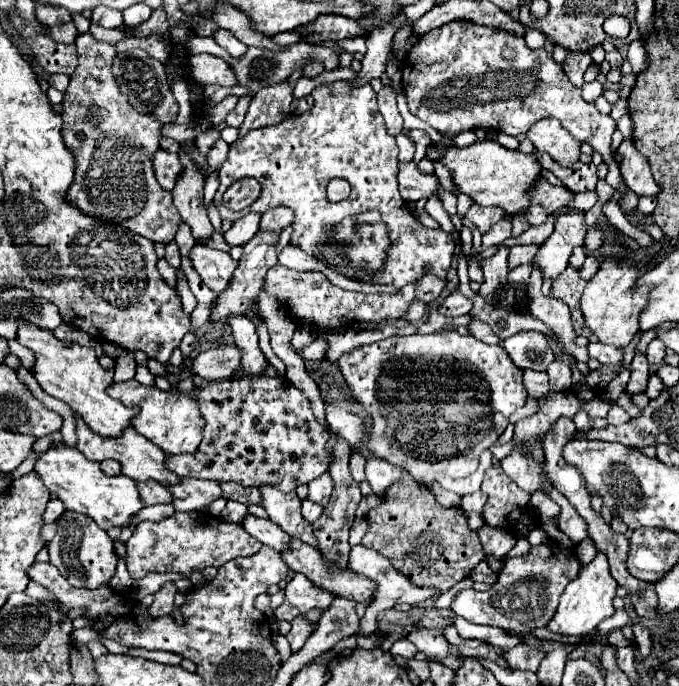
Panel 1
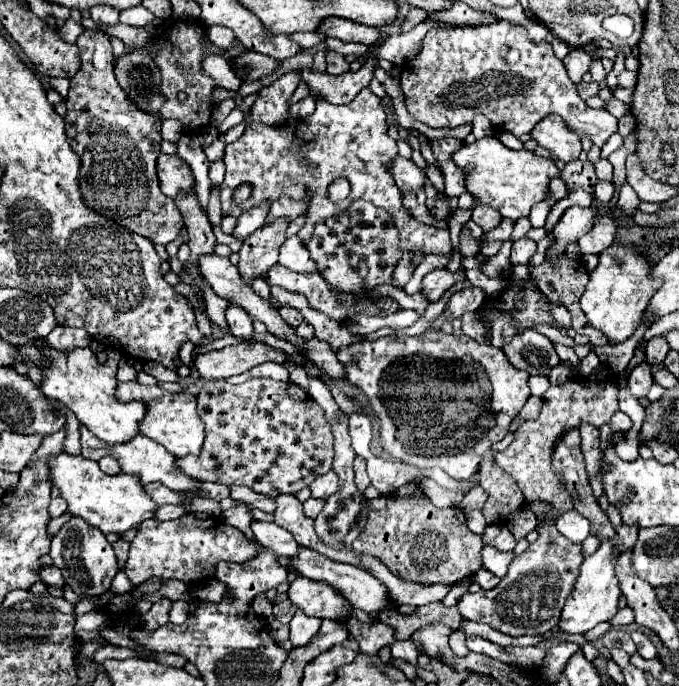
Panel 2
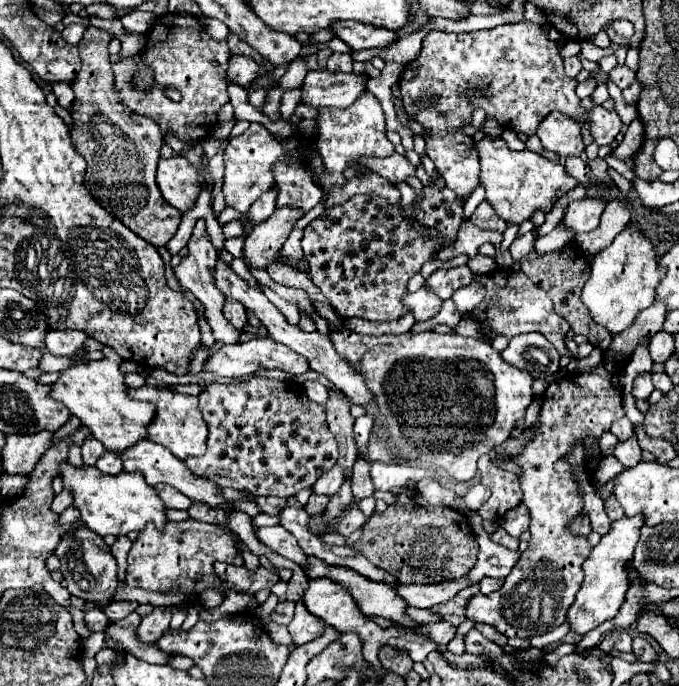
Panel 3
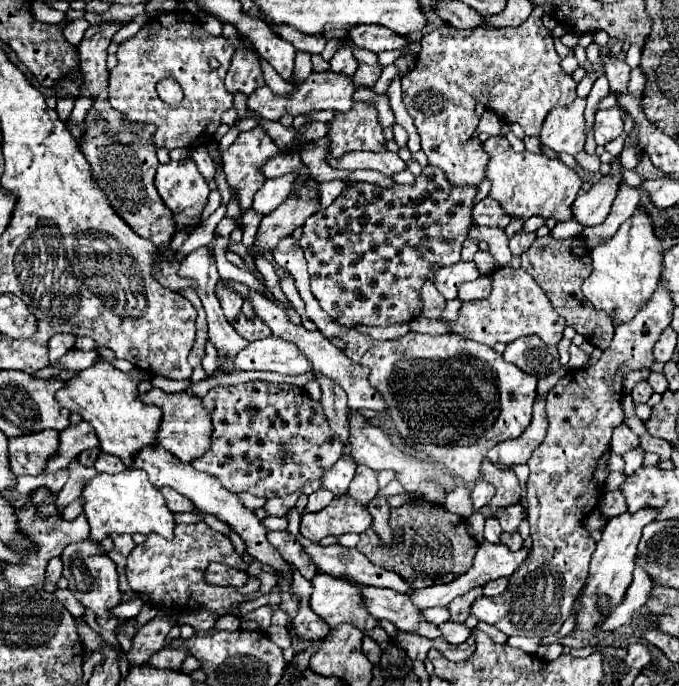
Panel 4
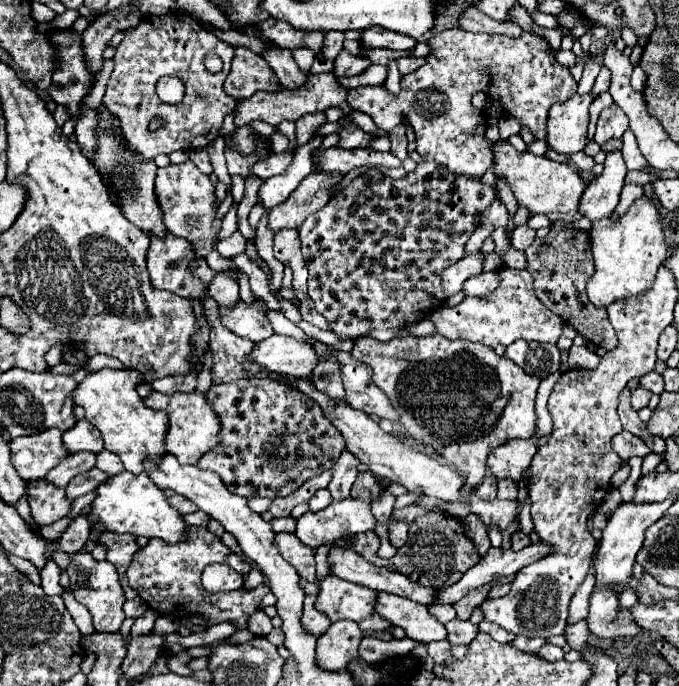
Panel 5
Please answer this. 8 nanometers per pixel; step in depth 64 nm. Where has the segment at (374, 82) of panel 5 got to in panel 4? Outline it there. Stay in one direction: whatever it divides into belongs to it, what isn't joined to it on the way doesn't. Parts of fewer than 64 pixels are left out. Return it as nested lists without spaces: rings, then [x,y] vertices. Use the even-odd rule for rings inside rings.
[[[358,64],[358,70],[354,72],[352,80],[358,84],[358,86],[372,86],[376,82],[376,78],[380,76],[380,66],[368,66],[368,64]]]

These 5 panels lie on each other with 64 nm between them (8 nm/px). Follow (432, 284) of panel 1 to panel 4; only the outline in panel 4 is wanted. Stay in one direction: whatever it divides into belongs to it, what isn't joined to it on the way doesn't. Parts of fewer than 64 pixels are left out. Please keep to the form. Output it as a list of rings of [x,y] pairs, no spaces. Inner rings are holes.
[[[456,262],[452,266],[446,266],[446,268],[440,268],[436,272],[436,280],[434,286],[438,288],[438,292],[446,298],[446,300],[454,300],[456,298],[456,292],[458,292],[458,286],[464,284],[464,282],[470,282],[470,280],[476,280],[480,274],[478,274],[478,268],[474,262]]]

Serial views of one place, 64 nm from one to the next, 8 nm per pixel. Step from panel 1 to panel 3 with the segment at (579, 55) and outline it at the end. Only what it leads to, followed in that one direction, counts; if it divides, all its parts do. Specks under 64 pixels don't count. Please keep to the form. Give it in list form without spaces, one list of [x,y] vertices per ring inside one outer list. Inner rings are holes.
[[[570,56],[570,58],[564,58],[564,70],[570,78],[576,78],[578,72],[582,70],[582,62],[578,56]]]

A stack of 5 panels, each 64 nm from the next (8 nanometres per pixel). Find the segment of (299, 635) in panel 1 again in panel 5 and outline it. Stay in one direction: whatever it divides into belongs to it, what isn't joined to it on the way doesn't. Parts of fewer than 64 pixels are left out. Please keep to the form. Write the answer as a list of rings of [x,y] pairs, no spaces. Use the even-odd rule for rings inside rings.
[[[306,596],[304,612],[302,612],[302,626],[306,632],[322,636],[322,632],[330,626],[330,620],[314,608],[314,596]]]

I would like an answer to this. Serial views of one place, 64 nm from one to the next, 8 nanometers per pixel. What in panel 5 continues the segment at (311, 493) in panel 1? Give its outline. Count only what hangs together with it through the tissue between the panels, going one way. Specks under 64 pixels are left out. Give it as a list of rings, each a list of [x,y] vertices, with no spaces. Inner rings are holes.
[[[344,450],[338,462],[332,466],[332,480],[328,484],[328,490],[332,494],[332,500],[344,500],[350,496],[350,488],[358,474],[358,460],[352,456],[352,452]]]

